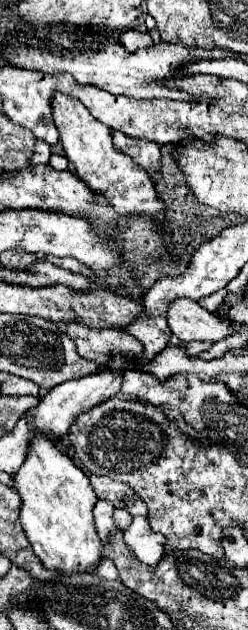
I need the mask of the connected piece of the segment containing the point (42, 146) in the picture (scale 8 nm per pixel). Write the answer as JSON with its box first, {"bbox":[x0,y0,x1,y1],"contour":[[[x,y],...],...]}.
{"bbox":[32,139,52,165],"contour":[[[36,139],[36,151],[34,151],[34,155],[32,155],[32,165],[48,165],[50,155],[52,155],[50,145],[48,145],[46,141]]]}

